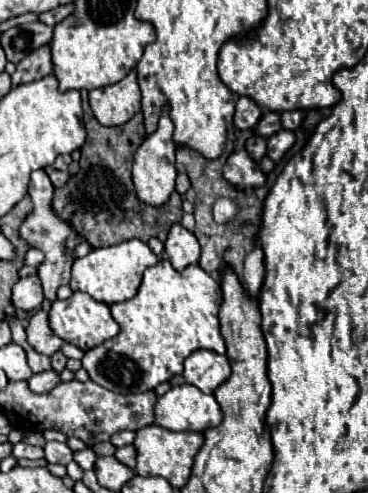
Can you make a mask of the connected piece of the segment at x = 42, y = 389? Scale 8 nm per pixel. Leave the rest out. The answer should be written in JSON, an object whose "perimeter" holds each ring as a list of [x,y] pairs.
{"perimeter":[[[49,370],[49,372],[33,374],[27,384],[29,384],[29,390],[31,390],[31,392],[45,394],[45,392],[49,392],[57,382],[59,382],[59,374],[55,374],[53,370]]]}

